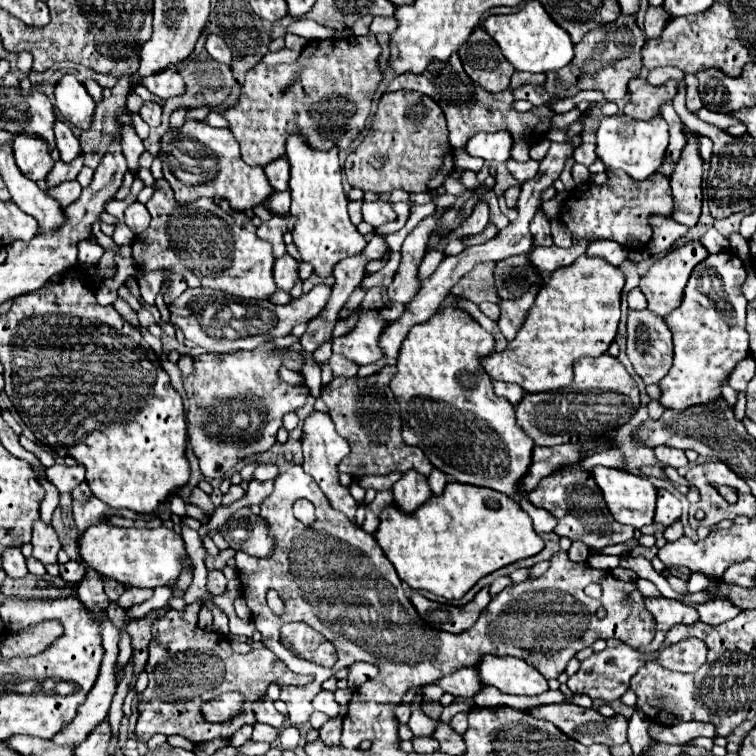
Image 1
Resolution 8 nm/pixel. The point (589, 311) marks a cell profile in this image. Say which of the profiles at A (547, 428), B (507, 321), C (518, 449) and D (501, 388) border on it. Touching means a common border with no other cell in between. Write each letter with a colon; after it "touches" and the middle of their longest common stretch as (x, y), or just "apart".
A: touches (573, 375)
B: touches (527, 311)
C: touches (483, 367)
D: touches (511, 382)

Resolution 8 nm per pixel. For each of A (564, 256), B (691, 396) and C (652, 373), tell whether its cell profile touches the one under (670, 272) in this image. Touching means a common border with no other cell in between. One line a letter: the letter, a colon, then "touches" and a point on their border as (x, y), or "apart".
A: apart
B: touches (686, 285)
C: touches (654, 312)

